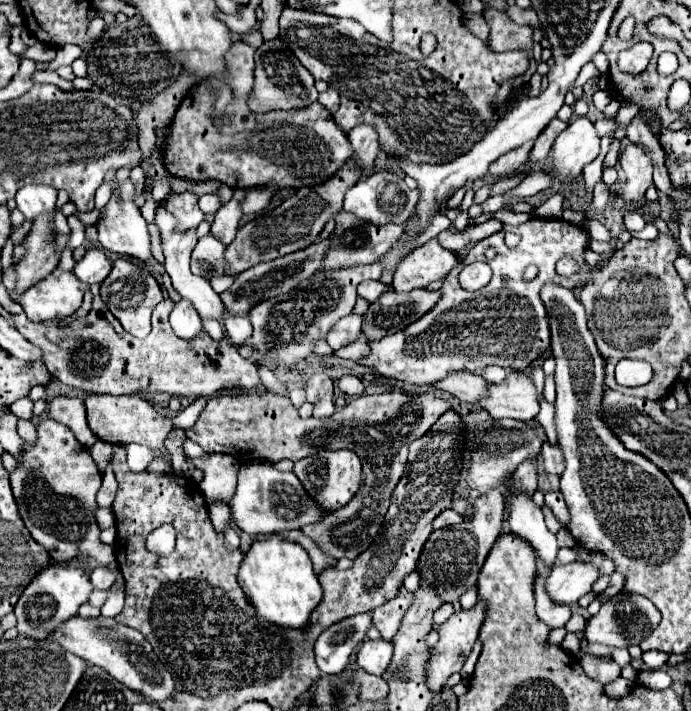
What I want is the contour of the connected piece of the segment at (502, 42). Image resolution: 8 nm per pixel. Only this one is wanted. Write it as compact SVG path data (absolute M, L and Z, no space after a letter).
M487 8L483 12L489 28L491 28L491 38L489 38L489 48L495 52L503 52L503 50L513 50L513 48L521 48L525 52L531 52L533 46L533 38L531 38L531 28L529 26L521 26L515 24L505 12L495 10L495 8Z

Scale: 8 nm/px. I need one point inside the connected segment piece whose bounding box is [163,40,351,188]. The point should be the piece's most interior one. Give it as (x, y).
(285, 148)

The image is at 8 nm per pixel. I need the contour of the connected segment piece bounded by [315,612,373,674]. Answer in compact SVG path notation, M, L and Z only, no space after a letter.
M365 612L329 626L315 642L315 660L319 670L325 674L343 672L349 654L367 636L371 624L371 612Z

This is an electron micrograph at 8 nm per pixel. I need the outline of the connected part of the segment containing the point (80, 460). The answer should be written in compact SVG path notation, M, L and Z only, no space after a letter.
M41 418L37 424L37 440L33 444L25 442L17 458L17 468L9 472L9 480L27 530L35 542L47 548L55 562L87 556L105 566L115 560L113 548L105 546L99 538L101 526L95 518L95 510L99 508L95 494L101 488L101 472L71 428L53 418Z

